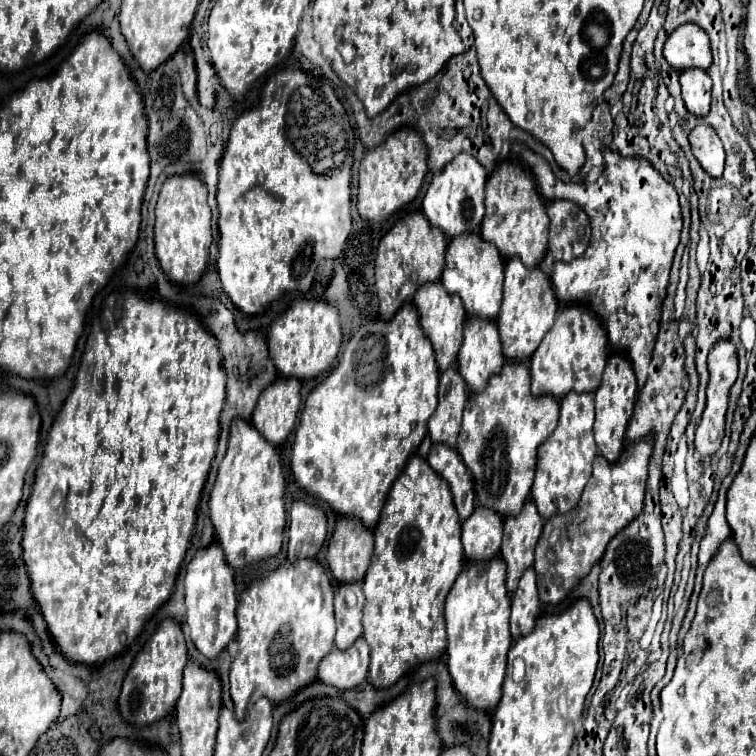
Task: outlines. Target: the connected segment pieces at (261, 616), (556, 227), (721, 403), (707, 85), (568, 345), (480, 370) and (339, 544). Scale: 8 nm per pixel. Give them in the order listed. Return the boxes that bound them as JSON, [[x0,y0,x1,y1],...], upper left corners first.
[[230,558,334,720],[548,200,590,262],[696,338,738,458],[680,68,712,116],[530,306,608,400],[458,318,506,392],[326,516,372,582]]

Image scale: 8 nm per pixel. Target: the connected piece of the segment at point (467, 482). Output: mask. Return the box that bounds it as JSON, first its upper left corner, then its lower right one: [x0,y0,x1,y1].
[428,444,474,520]

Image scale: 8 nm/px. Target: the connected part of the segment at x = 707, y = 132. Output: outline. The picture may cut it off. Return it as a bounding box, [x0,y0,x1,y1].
[690,124,724,178]

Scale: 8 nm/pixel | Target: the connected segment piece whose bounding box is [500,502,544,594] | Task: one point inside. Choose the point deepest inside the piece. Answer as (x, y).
(521, 532)

